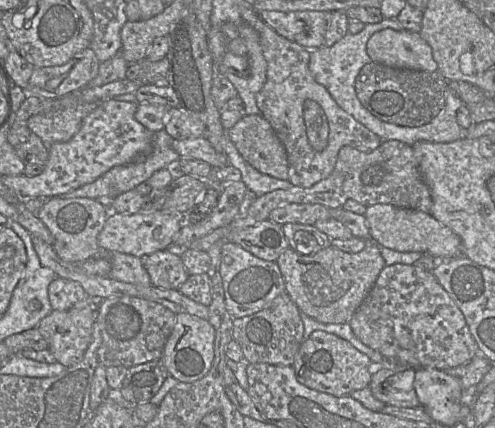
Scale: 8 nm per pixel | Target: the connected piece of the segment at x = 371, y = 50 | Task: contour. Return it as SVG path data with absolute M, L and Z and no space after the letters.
M383 29L369 38L366 48L372 61L390 67L427 72L438 69L432 49L420 33Z

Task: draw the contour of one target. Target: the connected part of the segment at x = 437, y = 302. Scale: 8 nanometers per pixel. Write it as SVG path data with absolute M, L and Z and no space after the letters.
M413 264L385 265L349 321L354 335L395 367L451 370L479 354L465 317L434 274Z

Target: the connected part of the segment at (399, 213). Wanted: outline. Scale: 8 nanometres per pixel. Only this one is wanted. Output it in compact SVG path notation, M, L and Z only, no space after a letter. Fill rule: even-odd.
M374 204L366 208L364 217L370 232L369 238L379 246L399 252L421 252L438 260L462 256L460 237L429 213L391 204Z

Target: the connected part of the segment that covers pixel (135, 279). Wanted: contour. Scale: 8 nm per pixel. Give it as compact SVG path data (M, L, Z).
M107 253L106 256L111 262L110 278L131 284L152 285L142 259L123 253Z

